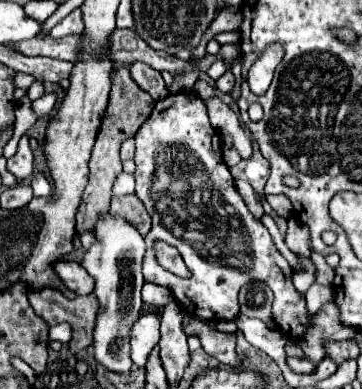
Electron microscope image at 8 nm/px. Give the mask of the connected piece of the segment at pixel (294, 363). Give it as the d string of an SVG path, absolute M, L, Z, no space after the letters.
M288 357L286 365L294 371L294 373L308 373L314 371L314 365L310 365L310 361L306 361L306 357Z

